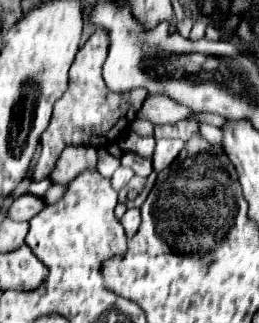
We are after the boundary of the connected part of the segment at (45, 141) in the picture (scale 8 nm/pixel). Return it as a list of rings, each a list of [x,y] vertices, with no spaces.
[[[96,29],[90,35],[90,39],[78,49],[74,65],[70,67],[68,89],[56,101],[50,125],[42,135],[42,155],[38,157],[38,163],[32,173],[34,181],[40,181],[54,171],[54,165],[66,145],[90,145],[88,139],[106,137],[106,133],[118,123],[118,119],[132,121],[132,115],[136,119],[136,115],[142,107],[142,99],[146,99],[146,91],[144,89],[130,91],[130,93],[124,93],[122,99],[114,93],[108,93],[108,89],[104,87],[104,81],[102,81],[102,65],[104,65],[106,53],[108,53],[108,35],[104,29]]]

